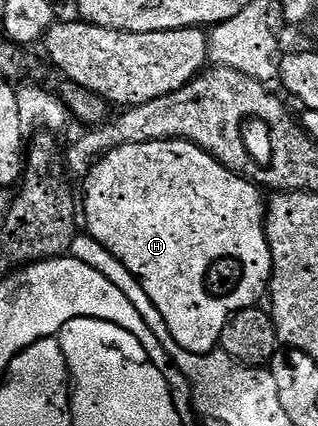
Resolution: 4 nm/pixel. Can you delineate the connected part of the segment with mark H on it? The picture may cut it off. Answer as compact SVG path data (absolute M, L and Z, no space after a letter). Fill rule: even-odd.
M158 139L157 141L149 141L148 143L142 143L141 145L121 145L117 149L113 149L107 155L102 155L101 158L95 163L94 167L91 168L87 173L86 179L82 180L81 187L83 187L83 195L81 191L81 215L87 218L87 231L132 275L133 278L139 282L141 290L147 294L149 302L155 306L155 311L160 315L162 326L169 329L169 333L173 333L173 341L177 341L177 345L181 345L181 349L185 349L189 353L194 355L209 355L212 351L219 347L219 338L221 333L225 329L225 325L233 315L237 312L242 311L244 307L254 307L260 301L259 298L266 296L269 291L269 284L271 282L271 241L269 238L268 228L265 226L265 195L262 190L256 184L252 183L251 180L243 178L243 176L233 173L225 165L221 165L216 159L209 153L205 153L205 149L201 149L197 145L193 145L189 141L184 139Z

